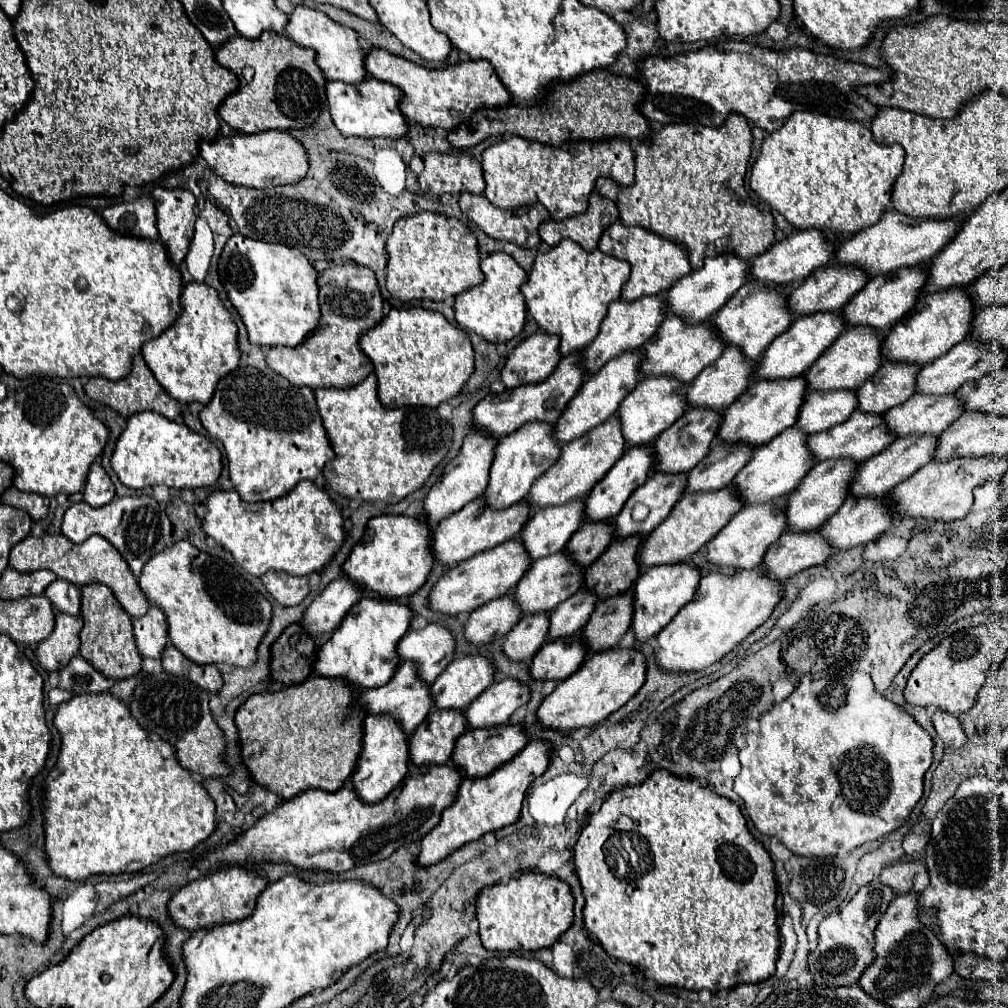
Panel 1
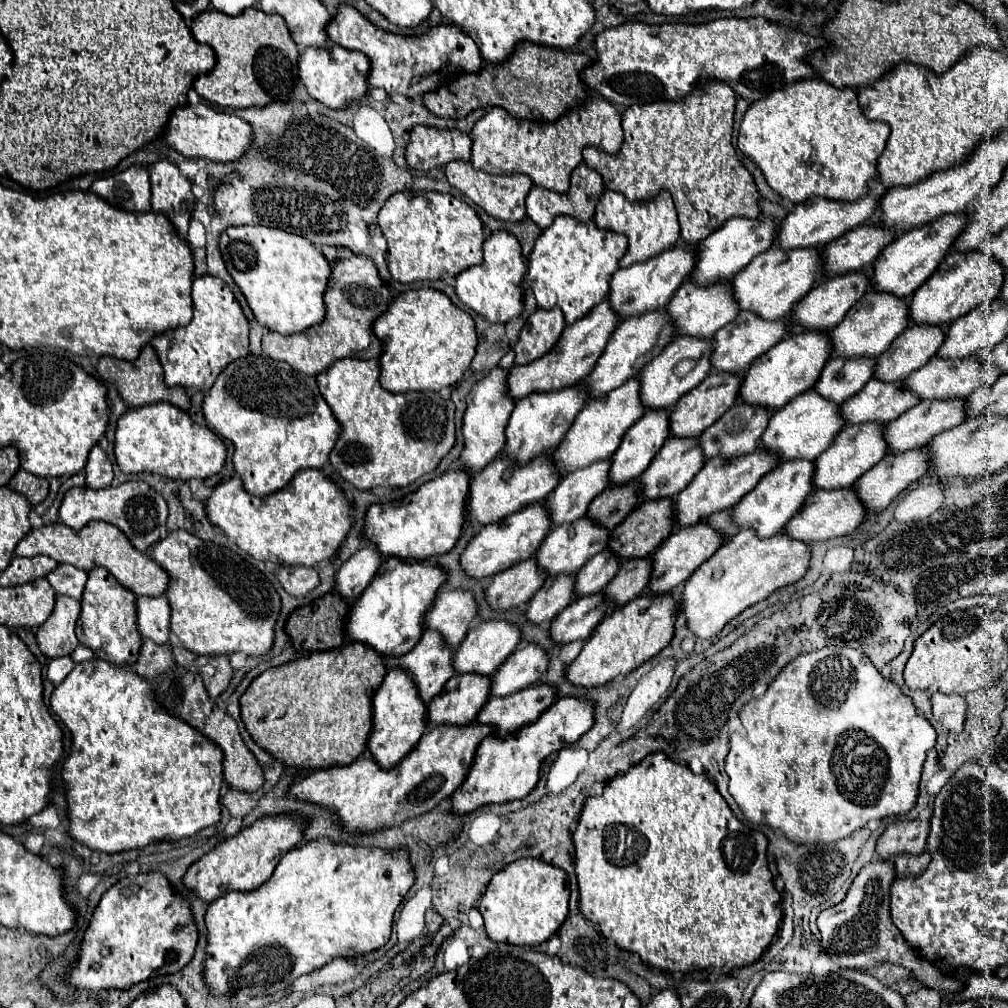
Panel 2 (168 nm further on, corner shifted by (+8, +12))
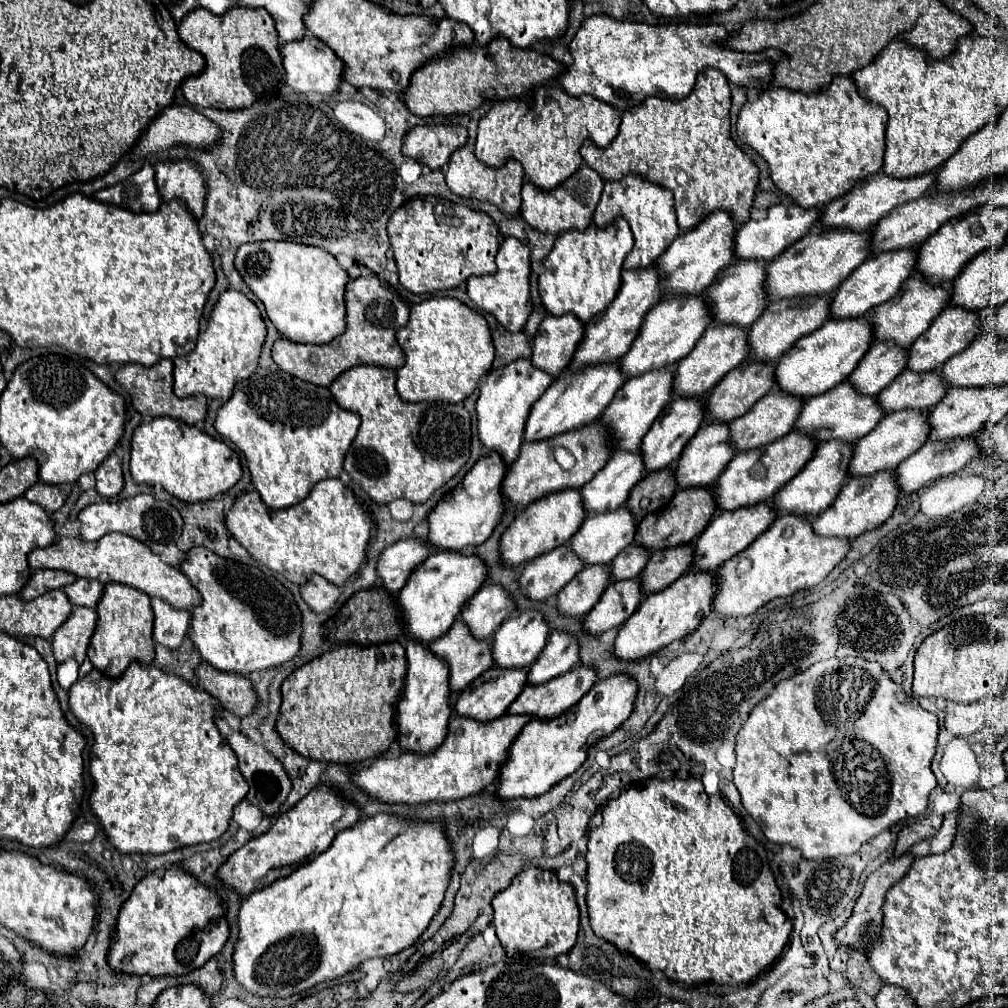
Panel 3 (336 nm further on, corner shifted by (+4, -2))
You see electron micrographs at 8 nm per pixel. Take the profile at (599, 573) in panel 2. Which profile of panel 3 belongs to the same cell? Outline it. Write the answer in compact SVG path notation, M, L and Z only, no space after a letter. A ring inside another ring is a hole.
M629 544L623 552L619 552L619 556L611 562L611 574L613 580L623 580L623 578L635 578L643 572L647 560L649 560L651 552L647 548L643 548L641 544Z

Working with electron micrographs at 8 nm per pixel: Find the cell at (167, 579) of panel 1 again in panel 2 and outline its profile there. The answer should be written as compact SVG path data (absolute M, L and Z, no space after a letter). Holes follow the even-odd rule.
M187 530L169 532L151 548L151 560L169 574L167 598L171 606L171 632L199 656L243 652L261 656L273 644L273 626L281 600L273 584L243 556L215 542L205 542Z

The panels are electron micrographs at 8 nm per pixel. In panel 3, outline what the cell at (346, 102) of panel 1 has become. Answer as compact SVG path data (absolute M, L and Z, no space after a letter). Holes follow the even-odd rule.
M303 36L299 40L287 42L279 46L279 54L283 58L283 68L285 68L285 82L295 90L295 92L319 92L321 96L329 98L339 90L341 84L341 72L343 72L343 62L333 54L331 48L327 48L319 38L313 36Z

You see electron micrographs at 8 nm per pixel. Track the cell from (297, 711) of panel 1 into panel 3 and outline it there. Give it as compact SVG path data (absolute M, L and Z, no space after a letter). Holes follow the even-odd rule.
M353 642L341 644L339 648L303 664L283 682L283 704L277 718L277 732L281 732L287 746L313 760L337 764L361 764L365 760L373 760L397 738L395 702L403 692L405 672L407 656L399 642L385 642L377 646L359 646Z

